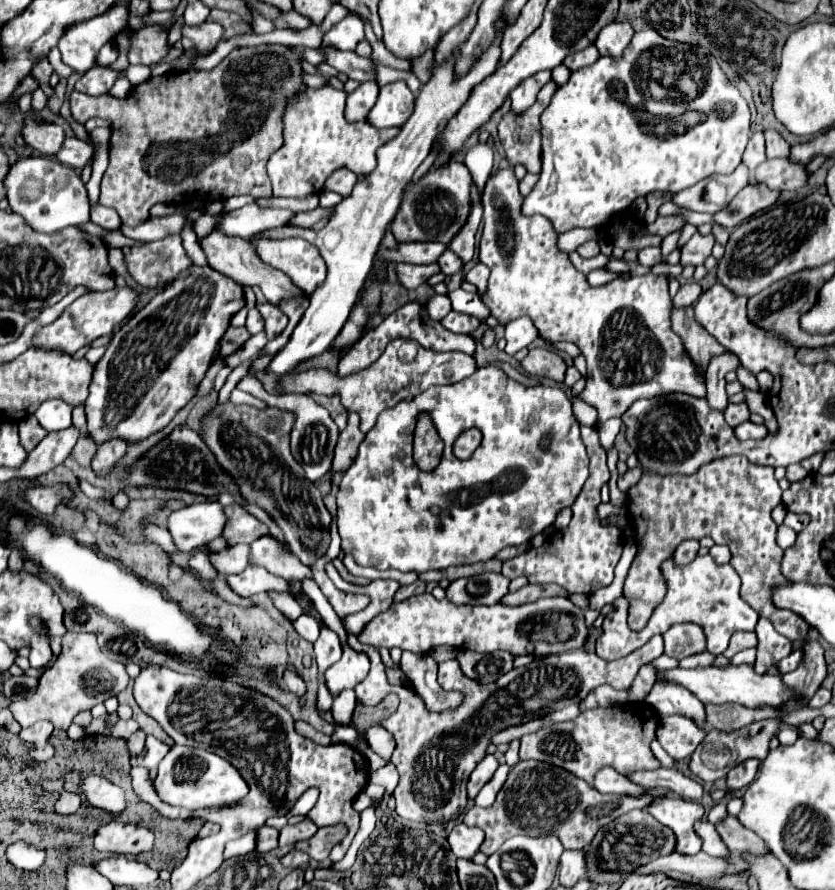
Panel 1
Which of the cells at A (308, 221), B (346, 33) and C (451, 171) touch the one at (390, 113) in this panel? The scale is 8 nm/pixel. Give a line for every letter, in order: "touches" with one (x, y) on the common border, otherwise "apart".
A: apart
B: apart
C: apart

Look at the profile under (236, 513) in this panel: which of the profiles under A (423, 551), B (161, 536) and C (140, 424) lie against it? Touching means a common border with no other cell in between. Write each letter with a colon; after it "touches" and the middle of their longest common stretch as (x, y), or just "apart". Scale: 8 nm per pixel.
A: apart
B: apart
C: apart

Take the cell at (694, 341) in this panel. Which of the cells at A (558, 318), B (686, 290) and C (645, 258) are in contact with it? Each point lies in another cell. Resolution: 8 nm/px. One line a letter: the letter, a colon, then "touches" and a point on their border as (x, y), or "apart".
A: touches (682, 342)
B: touches (681, 306)
C: apart

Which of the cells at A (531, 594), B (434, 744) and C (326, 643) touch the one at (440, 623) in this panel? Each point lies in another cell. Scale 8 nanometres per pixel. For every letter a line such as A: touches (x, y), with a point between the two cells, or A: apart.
A: touches (532, 601)
B: touches (560, 653)
C: apart

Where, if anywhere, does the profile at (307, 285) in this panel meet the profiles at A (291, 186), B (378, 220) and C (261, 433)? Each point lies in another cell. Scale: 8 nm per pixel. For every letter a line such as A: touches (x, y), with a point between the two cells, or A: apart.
A: apart
B: touches (308, 242)
C: apart

